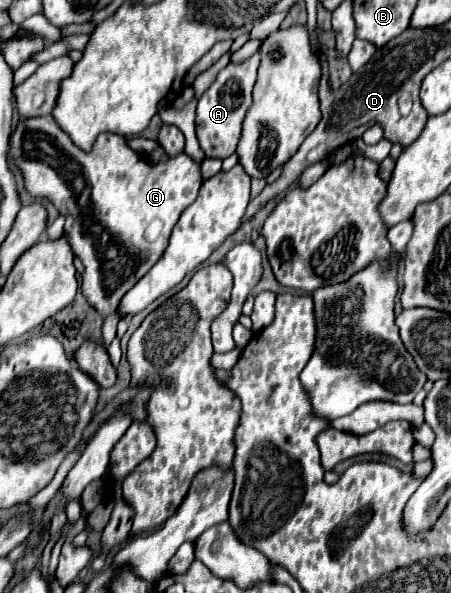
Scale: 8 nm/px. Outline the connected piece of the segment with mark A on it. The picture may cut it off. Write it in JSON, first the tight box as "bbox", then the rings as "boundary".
{"bbox":[195,54,261,158],"boundary":[[[253,54],[243,62],[229,62],[215,78],[215,82],[203,92],[197,104],[195,132],[201,150],[207,158],[227,158],[237,150],[241,124],[251,106],[251,92],[257,80],[257,68],[261,62],[261,54]]]}

